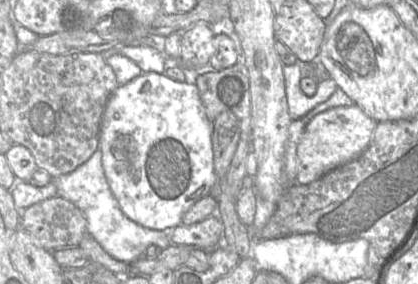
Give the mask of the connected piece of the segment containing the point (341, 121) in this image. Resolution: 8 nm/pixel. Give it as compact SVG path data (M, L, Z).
M341 106L317 114L306 126L297 146L299 184L310 184L328 172L357 159L368 147L377 122L369 117L361 107Z

